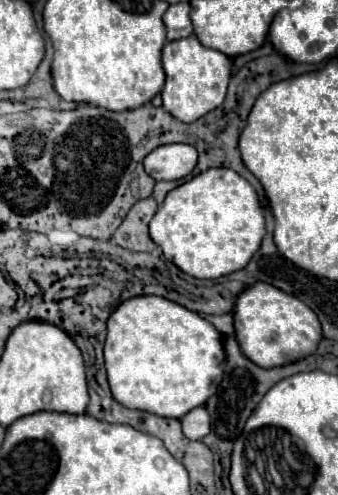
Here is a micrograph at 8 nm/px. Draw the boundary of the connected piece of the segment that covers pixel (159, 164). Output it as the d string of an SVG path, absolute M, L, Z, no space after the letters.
M185 143L157 147L145 157L145 171L155 181L177 181L195 169L197 157L197 149Z

